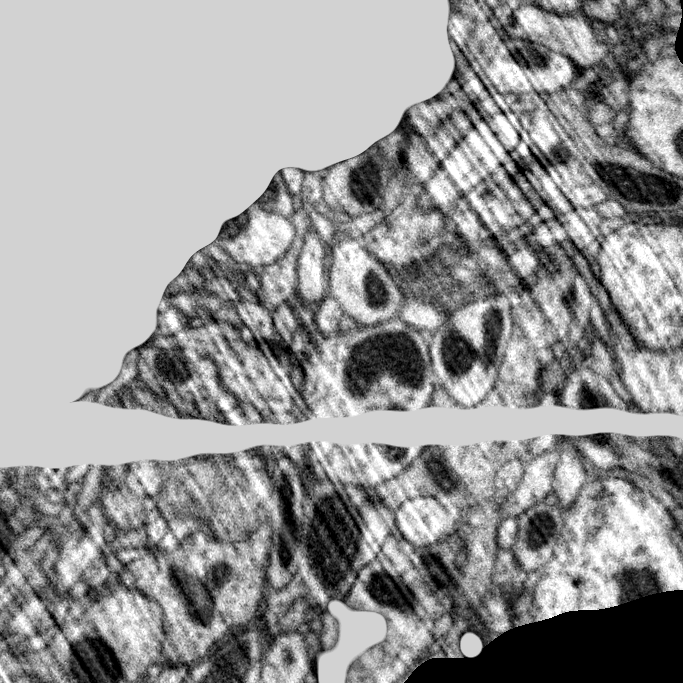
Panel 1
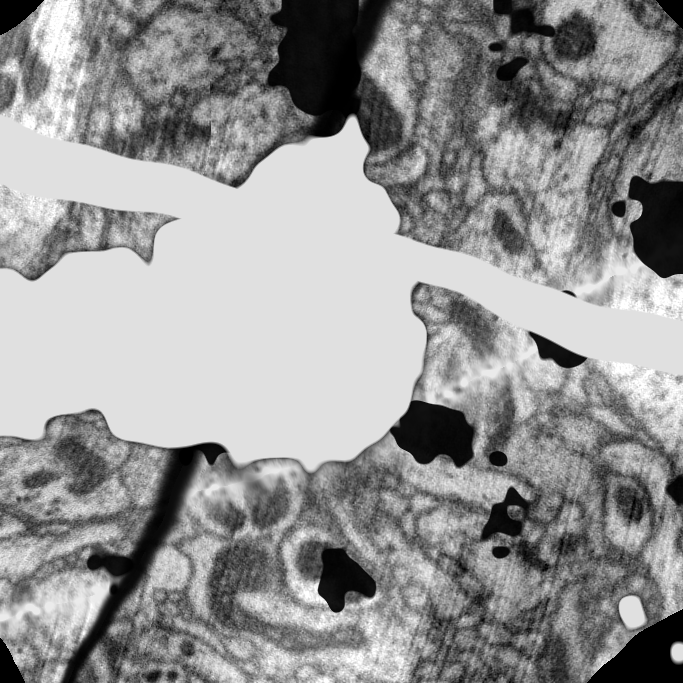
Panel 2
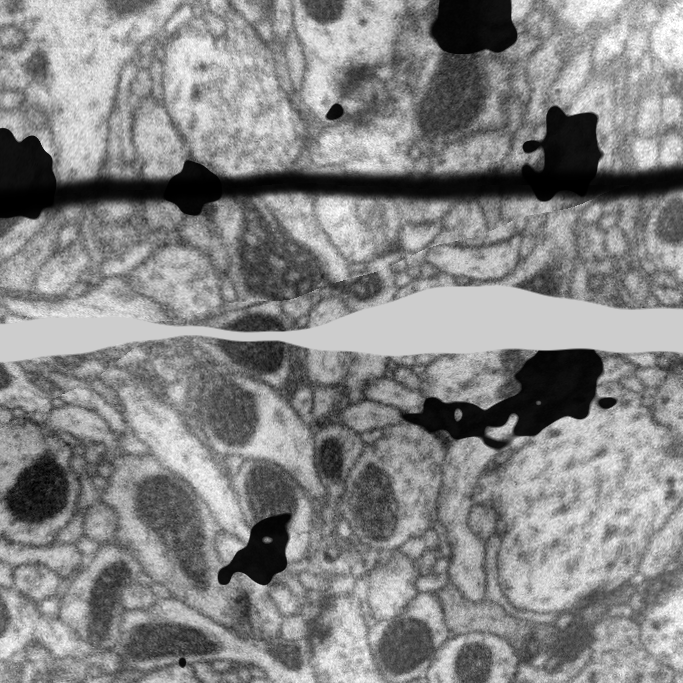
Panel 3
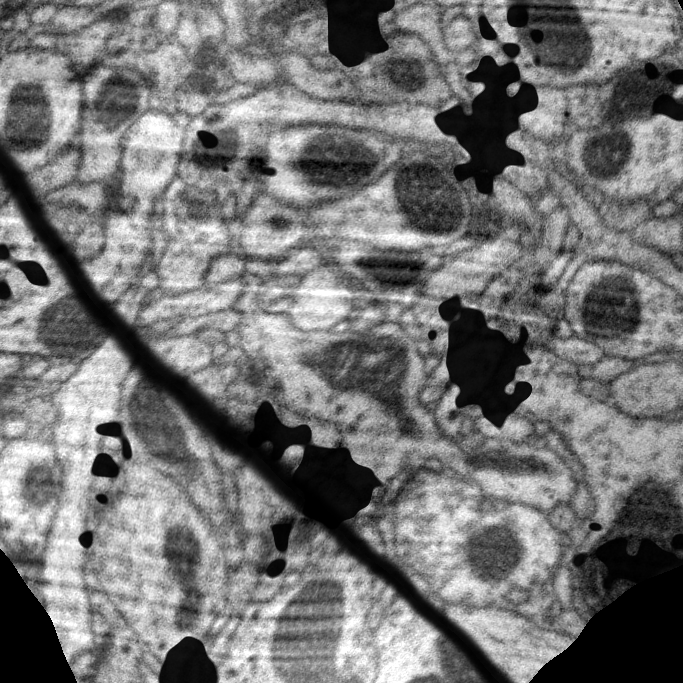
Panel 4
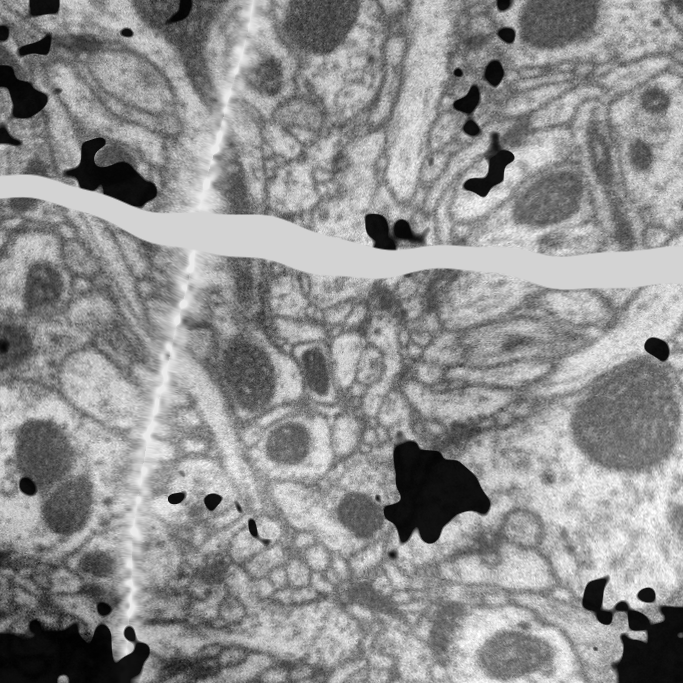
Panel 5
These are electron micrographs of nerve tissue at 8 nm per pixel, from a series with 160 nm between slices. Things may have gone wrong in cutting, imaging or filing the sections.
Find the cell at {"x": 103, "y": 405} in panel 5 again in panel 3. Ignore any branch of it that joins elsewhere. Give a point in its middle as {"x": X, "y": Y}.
{"x": 86, "y": 425}

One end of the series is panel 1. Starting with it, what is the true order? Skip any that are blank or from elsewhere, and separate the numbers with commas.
1, 2, 3, 4, 5

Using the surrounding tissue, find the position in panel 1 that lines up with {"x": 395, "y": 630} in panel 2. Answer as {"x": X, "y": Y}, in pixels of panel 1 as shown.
{"x": 536, "y": 289}

